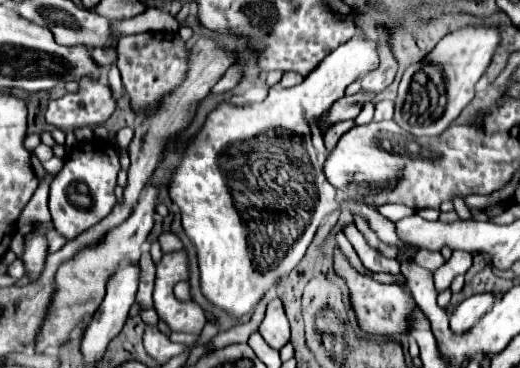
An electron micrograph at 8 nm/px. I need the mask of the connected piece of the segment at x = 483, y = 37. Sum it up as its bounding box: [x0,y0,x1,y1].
[417,26,499,136]

